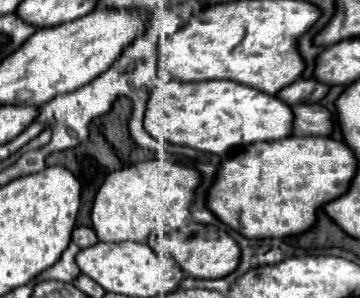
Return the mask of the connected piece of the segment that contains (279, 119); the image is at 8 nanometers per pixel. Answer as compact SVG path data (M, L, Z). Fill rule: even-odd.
M173 81L151 91L145 111L145 129L159 141L187 145L197 151L207 151L225 157L233 149L259 141L277 141L291 137L295 115L279 97L255 91L233 81L181 83ZM245 135L245 143L243 143Z

